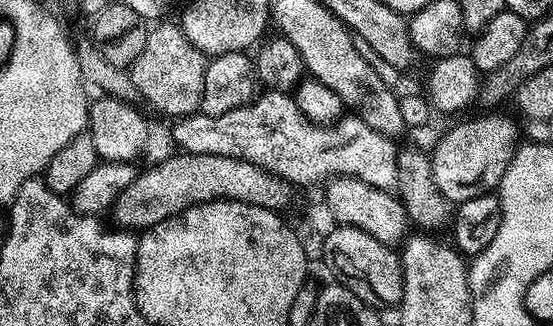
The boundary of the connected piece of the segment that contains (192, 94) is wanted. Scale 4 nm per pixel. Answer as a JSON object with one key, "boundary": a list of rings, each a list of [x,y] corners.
{"boundary":[[[158,21],[148,31],[146,44],[128,73],[146,103],[149,101],[161,114],[170,114],[171,119],[180,120],[200,111],[207,55],[187,40],[180,25],[165,21]]]}

